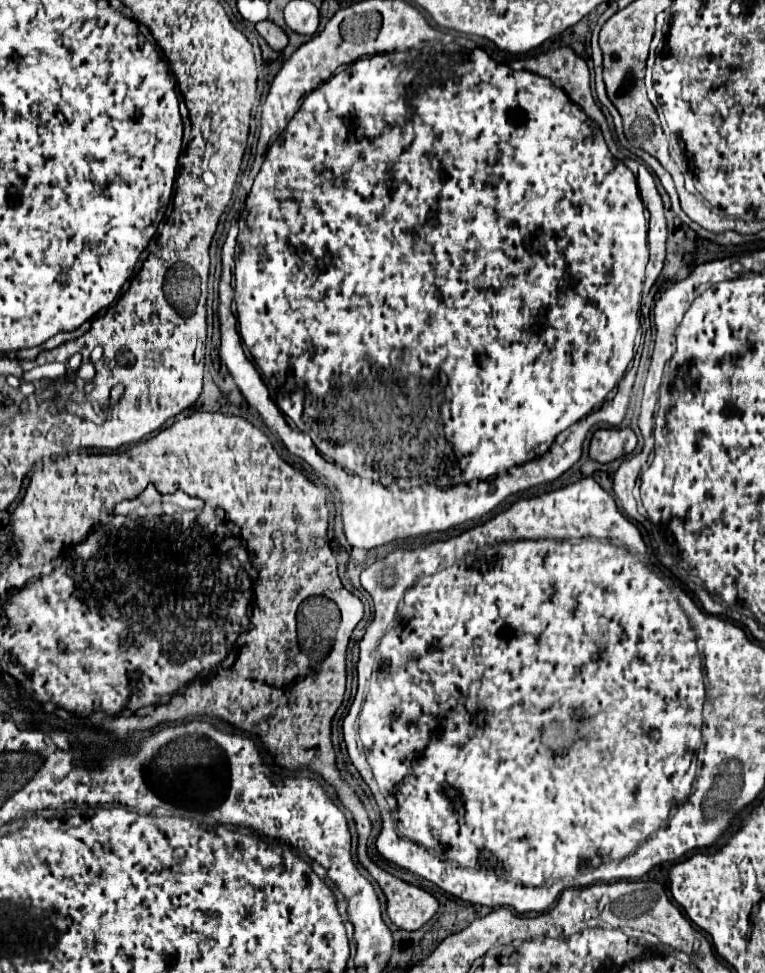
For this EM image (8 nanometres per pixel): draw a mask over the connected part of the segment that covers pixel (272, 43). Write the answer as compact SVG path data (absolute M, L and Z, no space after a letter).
M264 20L264 22L258 22L258 24L256 24L256 30L258 30L258 34L268 42L268 46L270 46L272 50L280 52L280 50L286 48L288 36L284 34L284 30L282 30L280 26L272 24L270 20Z

